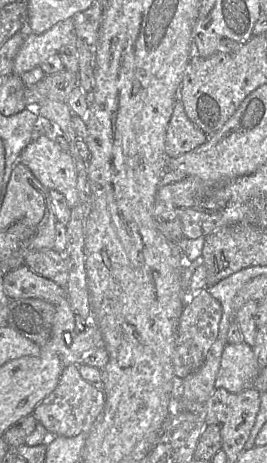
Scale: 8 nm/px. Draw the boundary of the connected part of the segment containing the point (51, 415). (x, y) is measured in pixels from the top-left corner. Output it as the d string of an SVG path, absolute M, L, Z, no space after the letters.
M71 364L63 370L56 388L36 406L33 416L52 436L74 437L91 430L104 405L104 391L81 377L79 365Z

